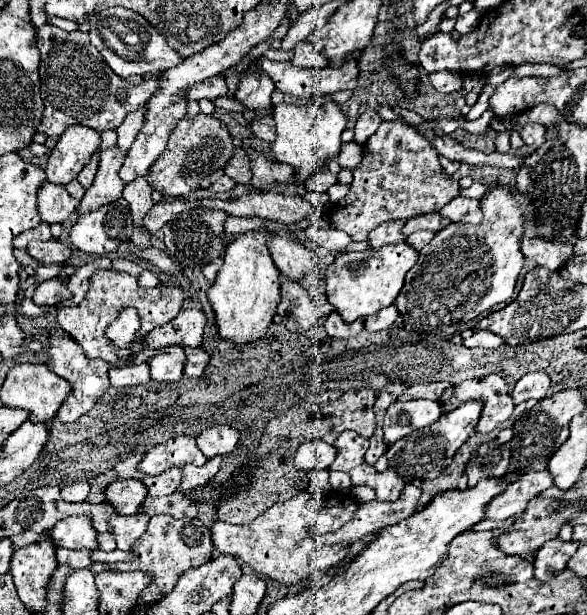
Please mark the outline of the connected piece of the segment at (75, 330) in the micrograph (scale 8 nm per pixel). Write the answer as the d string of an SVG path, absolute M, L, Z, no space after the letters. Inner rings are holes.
M98 270L94 274L92 282L90 282L90 290L88 290L86 298L82 300L82 304L58 308L58 324L60 324L62 330L66 330L84 348L88 358L100 358L100 360L106 360L112 366L128 366L128 364L132 364L130 358L128 360L120 358L116 348L110 344L110 340L104 338L106 326L110 322L114 322L114 318L118 316L118 310L130 308L130 306L138 310L142 328L136 334L136 340L132 342L132 346L128 348L128 352L134 354L134 352L142 350L142 338L150 330L168 324L180 312L182 302L184 302L184 290L178 288L178 286L162 286L160 284L156 288L140 288L136 278L130 276L130 274L114 272L114 270Z

